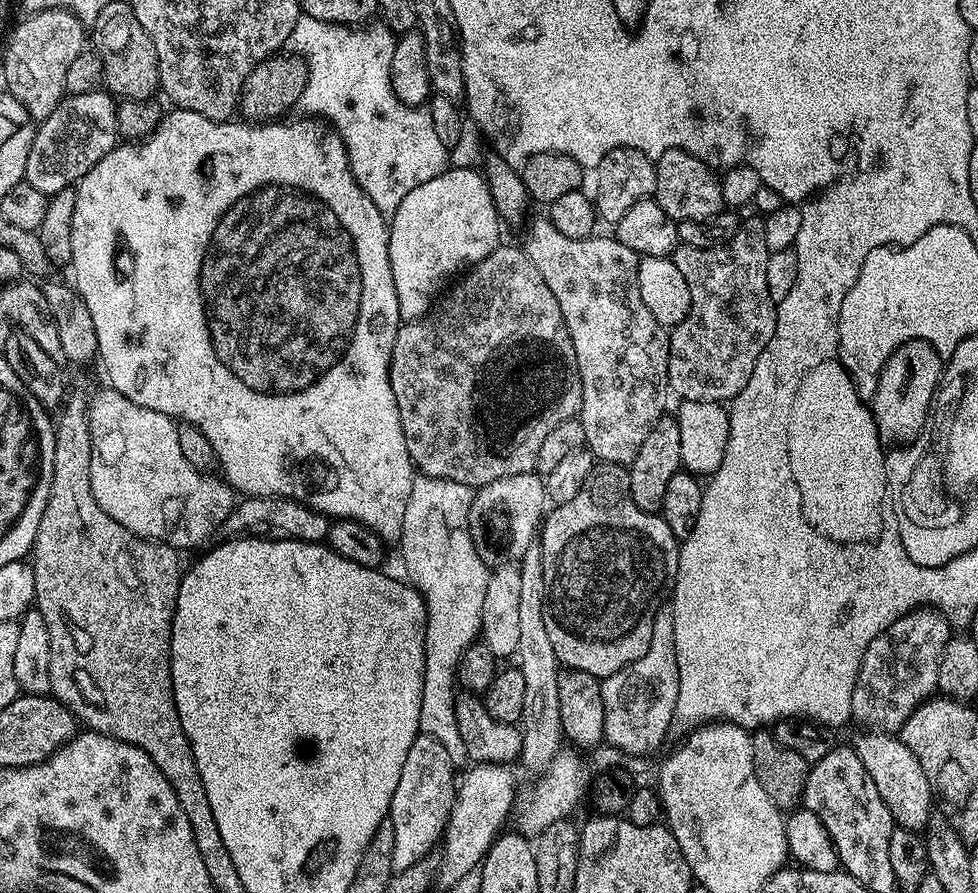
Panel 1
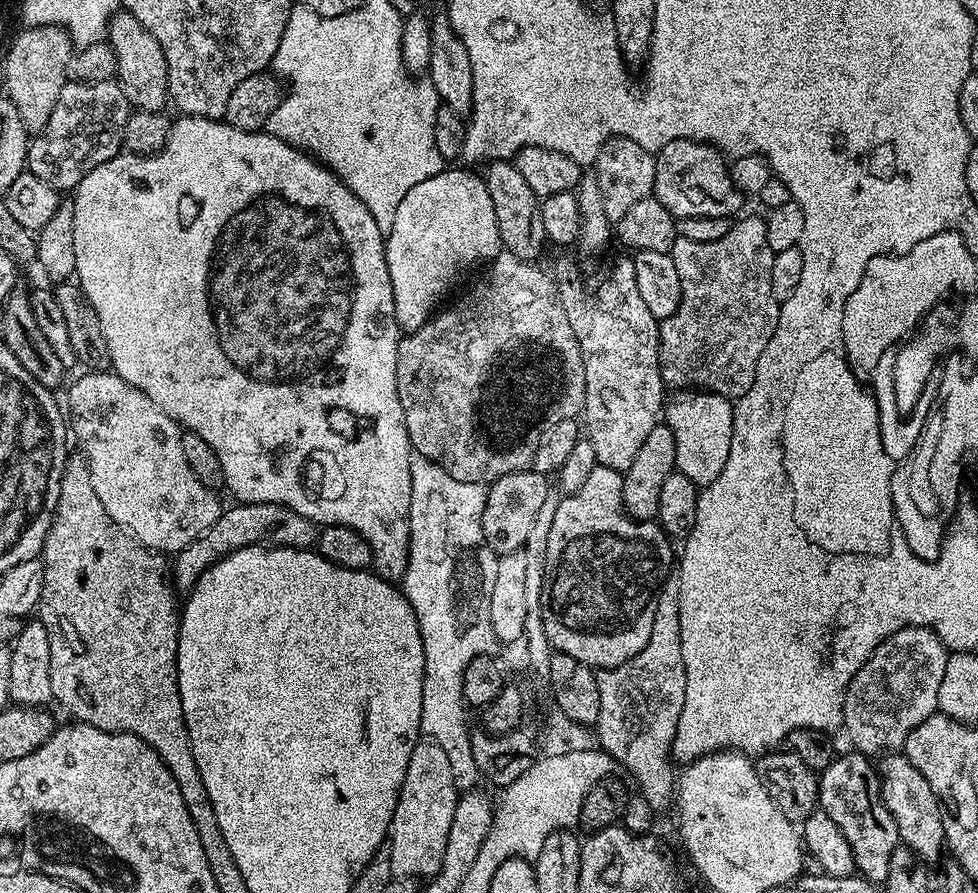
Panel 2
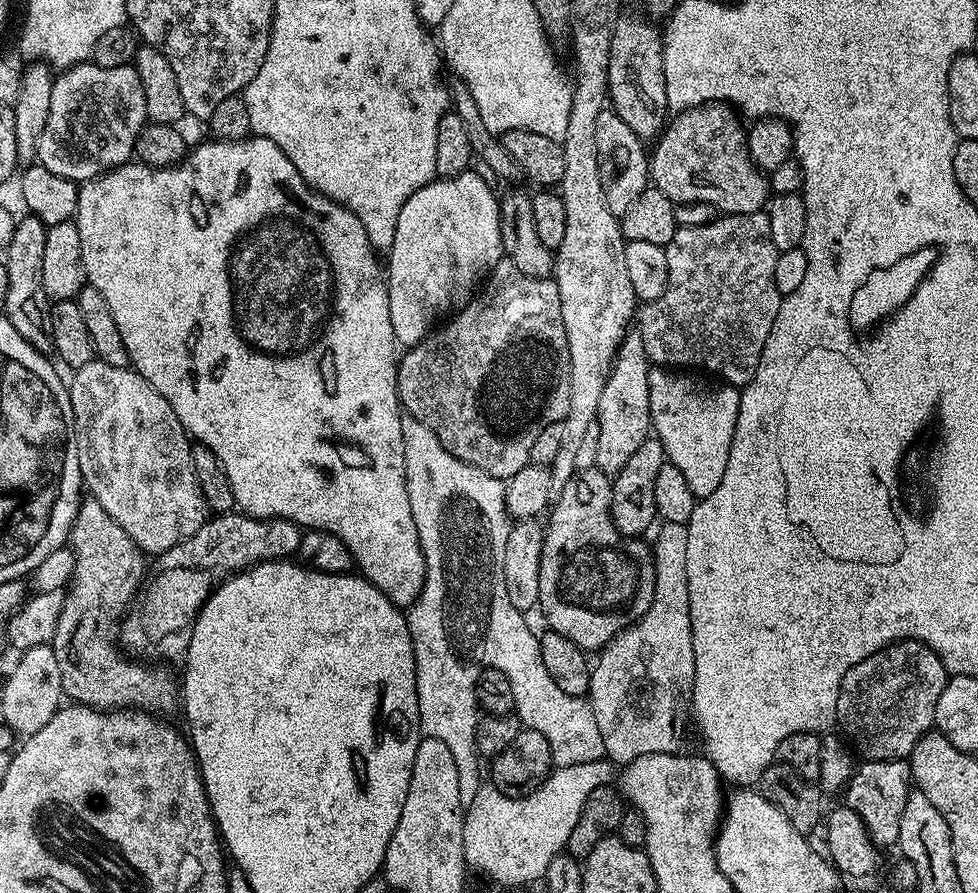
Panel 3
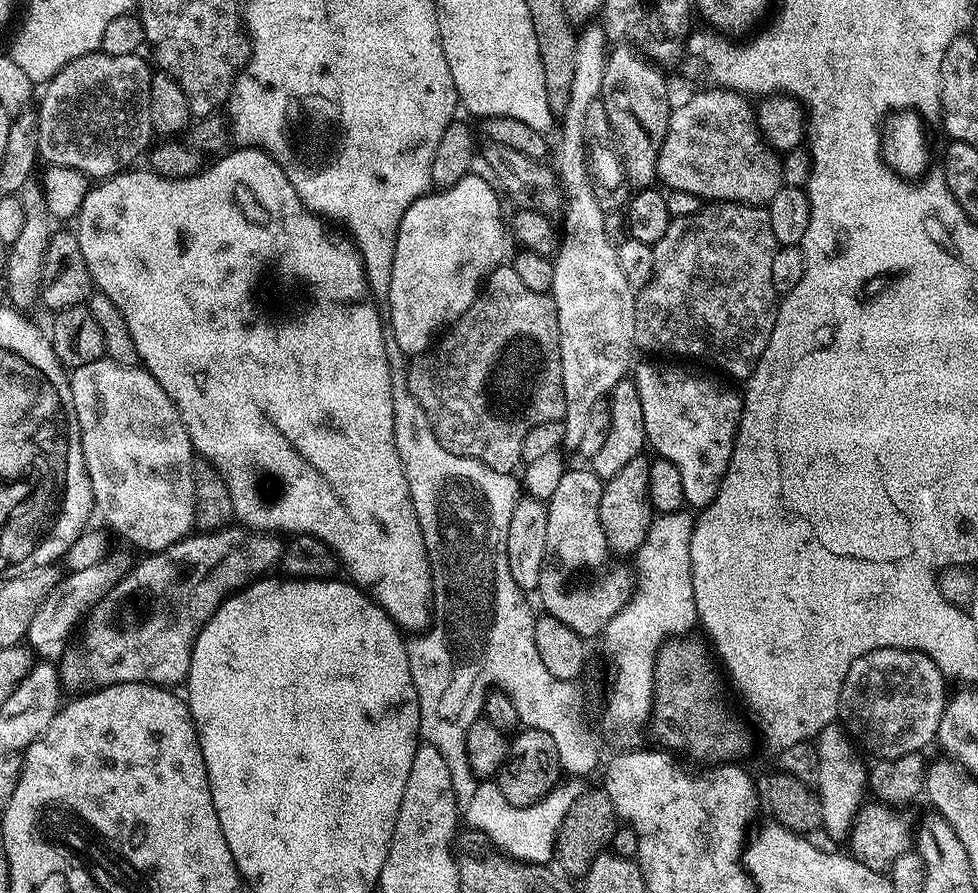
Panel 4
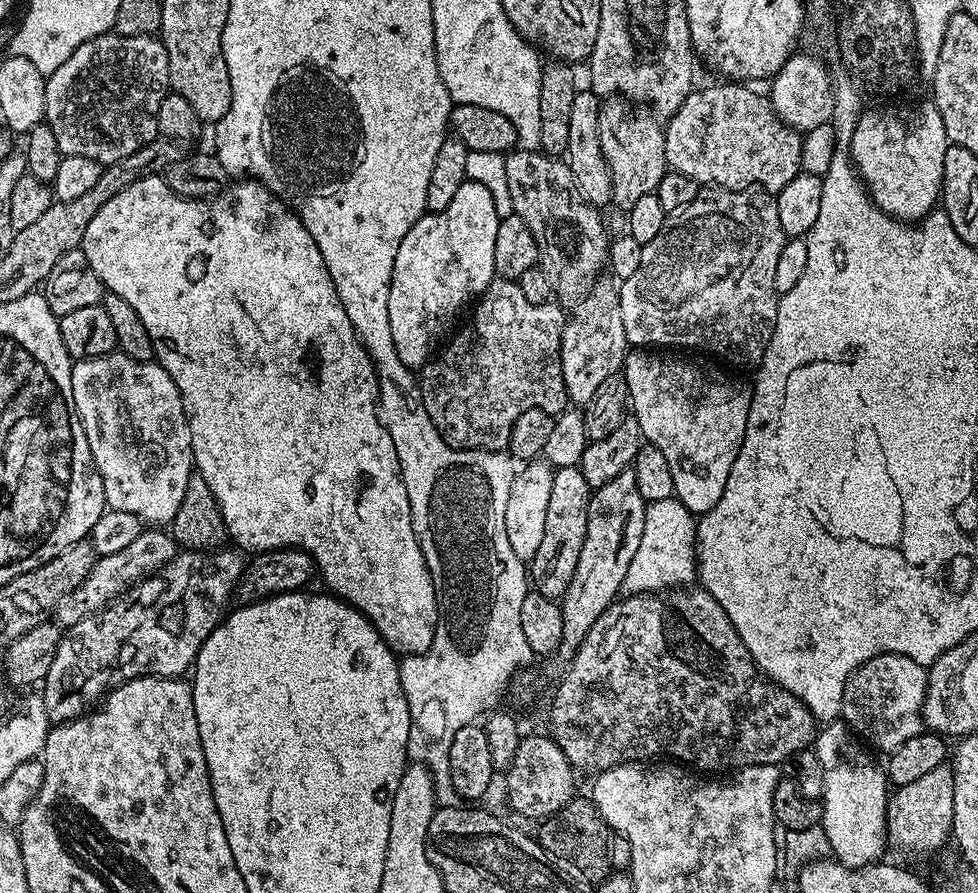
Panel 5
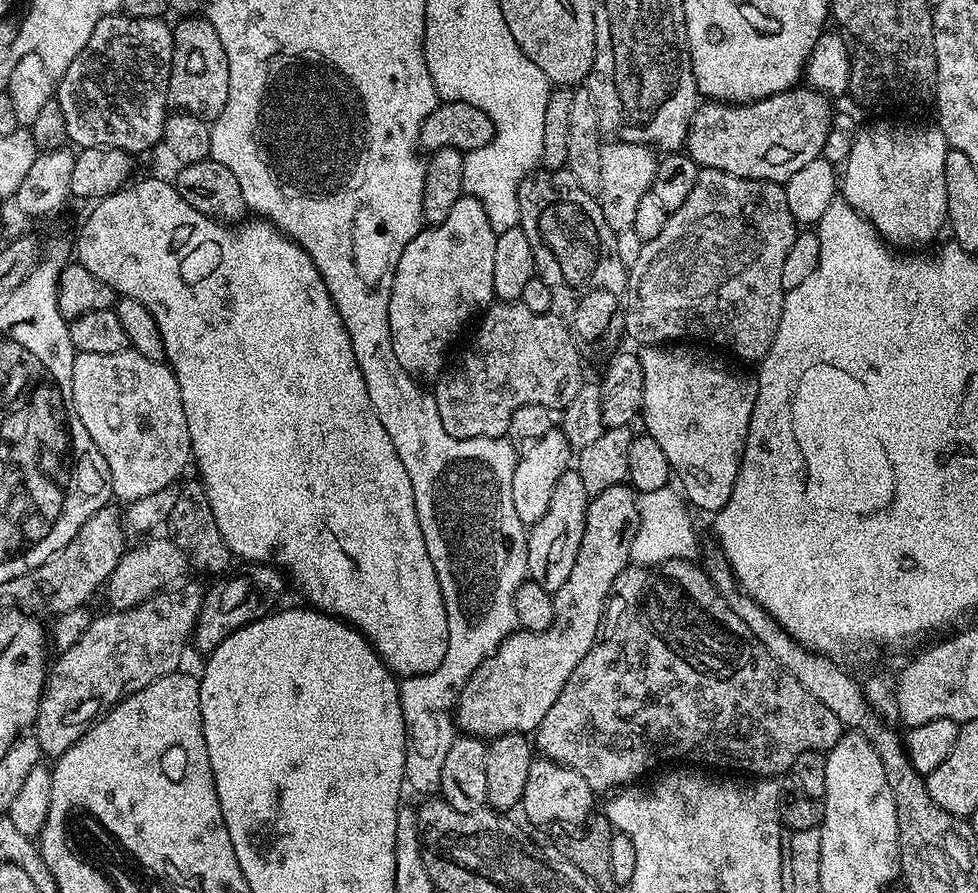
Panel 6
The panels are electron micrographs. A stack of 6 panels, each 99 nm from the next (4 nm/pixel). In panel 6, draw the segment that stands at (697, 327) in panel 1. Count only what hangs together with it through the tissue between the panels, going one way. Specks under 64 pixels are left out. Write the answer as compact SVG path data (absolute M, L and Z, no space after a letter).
M705 168L698 174L698 182L694 182L694 190L690 190L690 198L686 198L686 202L679 210L669 215L666 226L662 226L662 234L658 234L658 238L653 240L645 240L642 246L642 254L638 254L638 262L634 262L628 268L628 287L626 295L622 300L622 320L624 316L624 328L628 331L628 336L632 340L637 340L637 345L647 346L650 344L663 344L665 342L680 342L685 338L683 336L697 336L700 340L709 340L712 344L717 344L720 348L729 348L736 356L741 356L744 360L753 360L759 362L764 359L764 355L770 350L770 346L774 342L774 334L778 330L778 322L782 318L782 306L784 305L785 288L782 286L782 265L786 262L786 254L790 250L790 246L794 246L798 235L798 225L796 219L790 214L790 206L786 206L786 194L784 193L784 184L774 180L747 180L741 176L734 174L726 174L717 168Z

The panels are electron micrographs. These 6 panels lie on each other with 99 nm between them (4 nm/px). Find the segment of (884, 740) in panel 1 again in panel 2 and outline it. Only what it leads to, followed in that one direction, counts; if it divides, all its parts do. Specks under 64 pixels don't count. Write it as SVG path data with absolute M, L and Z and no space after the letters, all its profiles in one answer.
M903 754L885 755L880 762L880 793L886 810L890 810L894 818L894 826L898 826L900 843L914 850L914 854L918 854L918 858L926 865L934 865L935 860L939 861L946 852L942 826L945 813L940 799L934 794L934 790L930 790L930 782L926 782L926 778L918 774L918 766L914 766Z

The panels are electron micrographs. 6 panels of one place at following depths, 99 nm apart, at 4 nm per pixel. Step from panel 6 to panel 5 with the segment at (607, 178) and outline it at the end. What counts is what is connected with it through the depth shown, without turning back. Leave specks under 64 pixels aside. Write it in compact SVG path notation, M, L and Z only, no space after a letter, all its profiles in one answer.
M608 98L600 105L600 145L612 179L612 204L621 210L632 208L641 198L646 198L646 194L655 192L658 182L662 182L664 173L669 171L664 128L659 122L651 111L623 98Z

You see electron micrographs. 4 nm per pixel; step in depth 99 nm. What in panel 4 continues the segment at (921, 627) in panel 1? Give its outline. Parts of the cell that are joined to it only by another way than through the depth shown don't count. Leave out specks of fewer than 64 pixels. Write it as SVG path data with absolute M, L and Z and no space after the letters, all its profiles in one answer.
M879 648L862 654L848 667L842 682L838 720L853 741L869 757L876 760L902 758L902 754L923 753L924 747L942 732L942 714L946 703L944 696L946 677L926 654L901 648Z

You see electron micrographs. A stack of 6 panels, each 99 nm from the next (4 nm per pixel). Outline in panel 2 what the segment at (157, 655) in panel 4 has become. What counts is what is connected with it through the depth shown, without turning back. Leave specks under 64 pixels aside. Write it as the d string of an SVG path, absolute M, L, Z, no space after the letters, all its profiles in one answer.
M237 503L235 507L225 507L221 511L218 522L214 522L214 526L210 530L203 532L199 538L194 542L190 542L190 546L186 546L181 552L175 553L176 568L174 564L174 580L177 585L180 583L184 590L191 589L196 579L211 564L221 560L223 556L229 556L231 552L237 552L240 548L248 548L251 544L263 545L267 541L264 539L271 534L272 528L276 528L275 543L279 547L311 549L317 543L317 525L306 518L302 518L302 514L290 510L285 504Z

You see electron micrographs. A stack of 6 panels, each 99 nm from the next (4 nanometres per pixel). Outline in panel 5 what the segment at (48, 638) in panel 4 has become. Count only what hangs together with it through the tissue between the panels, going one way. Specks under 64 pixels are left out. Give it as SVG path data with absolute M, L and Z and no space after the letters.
M156 526L142 531L130 546L123 547L116 554L97 559L95 566L90 570L90 574L86 574L83 582L58 602L54 613L56 624L61 629L67 630L82 622L82 618L86 618L89 614L102 611L107 604L123 596L132 585L165 568L176 557L177 551L178 545L167 531Z

